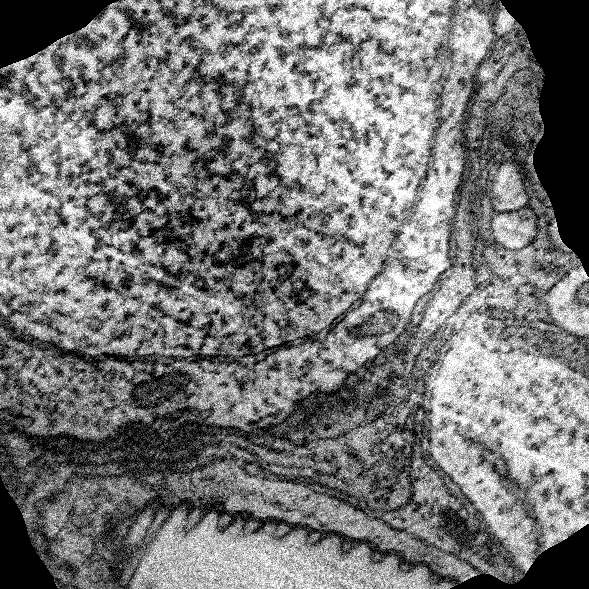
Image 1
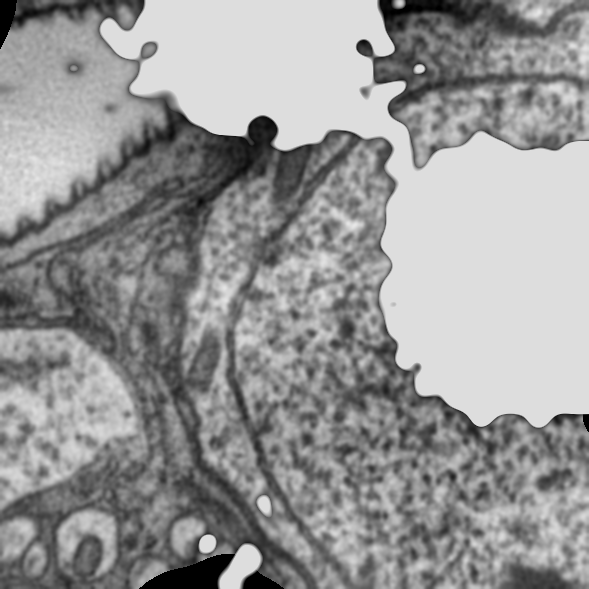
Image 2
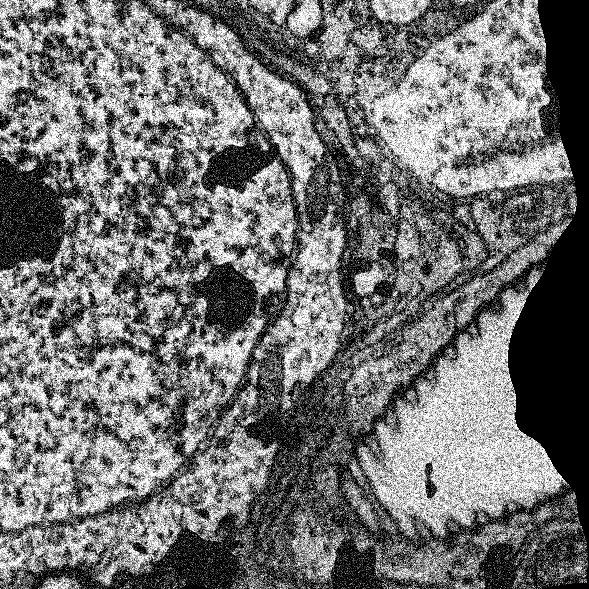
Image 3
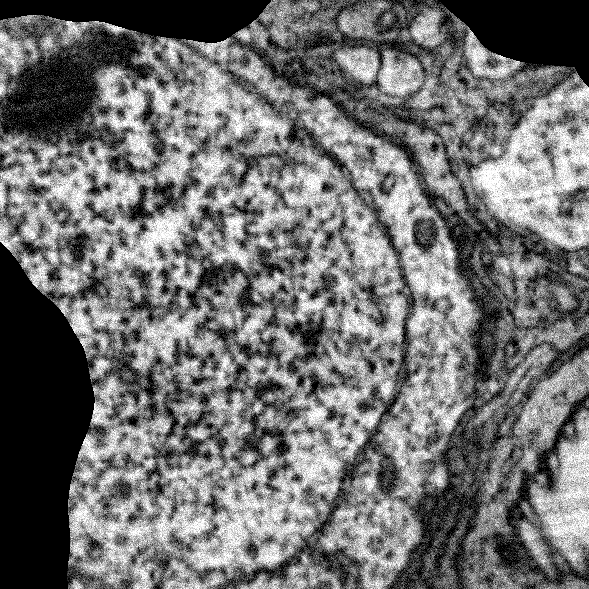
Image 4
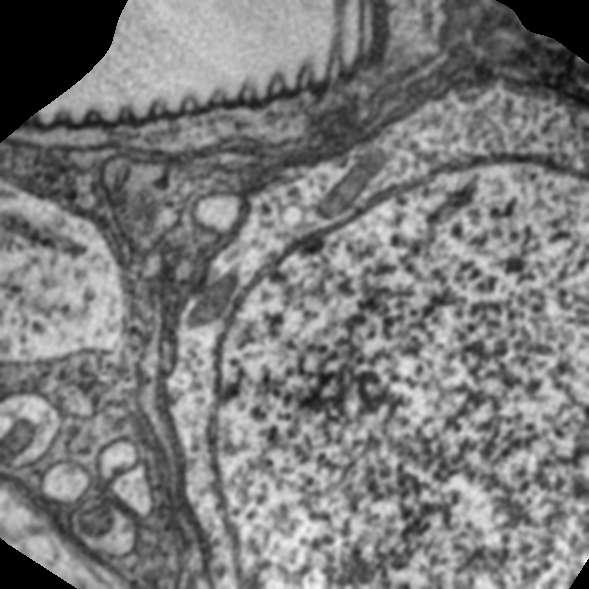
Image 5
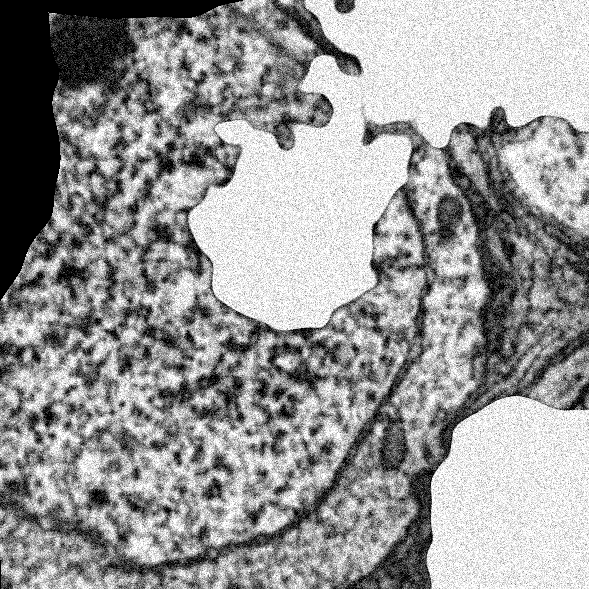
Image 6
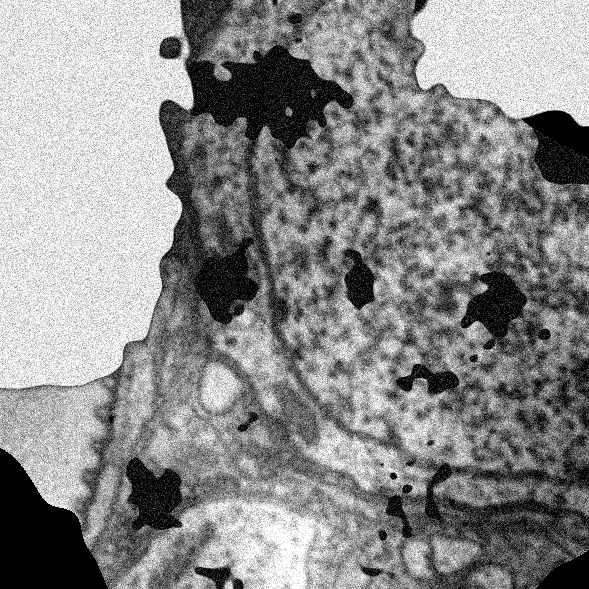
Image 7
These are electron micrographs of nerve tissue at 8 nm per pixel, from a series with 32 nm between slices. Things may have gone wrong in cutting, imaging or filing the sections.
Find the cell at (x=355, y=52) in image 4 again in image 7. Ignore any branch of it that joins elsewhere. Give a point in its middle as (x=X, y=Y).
(x=450, y=555)

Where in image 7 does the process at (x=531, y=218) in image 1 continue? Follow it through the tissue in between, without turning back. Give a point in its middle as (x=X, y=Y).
(x=415, y=553)

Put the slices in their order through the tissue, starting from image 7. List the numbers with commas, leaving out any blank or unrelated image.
7, 5, 3, 2, 1, 6, 4

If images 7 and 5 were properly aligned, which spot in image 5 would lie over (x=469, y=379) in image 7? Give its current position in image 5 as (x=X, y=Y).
(x=305, y=447)

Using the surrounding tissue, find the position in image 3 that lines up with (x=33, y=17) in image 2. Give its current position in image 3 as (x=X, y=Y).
(x=550, y=493)

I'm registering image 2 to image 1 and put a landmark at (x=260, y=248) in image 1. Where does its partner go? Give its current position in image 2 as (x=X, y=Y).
(x=334, y=331)

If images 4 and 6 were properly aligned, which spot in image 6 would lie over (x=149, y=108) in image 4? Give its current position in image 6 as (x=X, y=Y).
(x=184, y=63)

